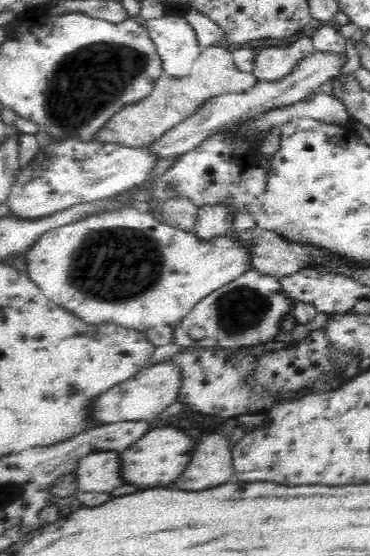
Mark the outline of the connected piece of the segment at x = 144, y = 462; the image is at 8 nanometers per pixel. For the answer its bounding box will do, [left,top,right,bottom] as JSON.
[120,427,195,486]

